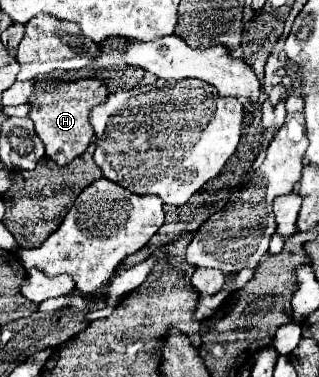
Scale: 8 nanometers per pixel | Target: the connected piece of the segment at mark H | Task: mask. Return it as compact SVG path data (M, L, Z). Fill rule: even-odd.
M79 79L79 81L33 81L33 91L27 99L31 111L29 117L35 123L39 139L45 143L47 157L59 167L69 165L75 157L83 155L93 139L93 127L89 123L91 109L105 103L109 97L107 85L101 79Z

